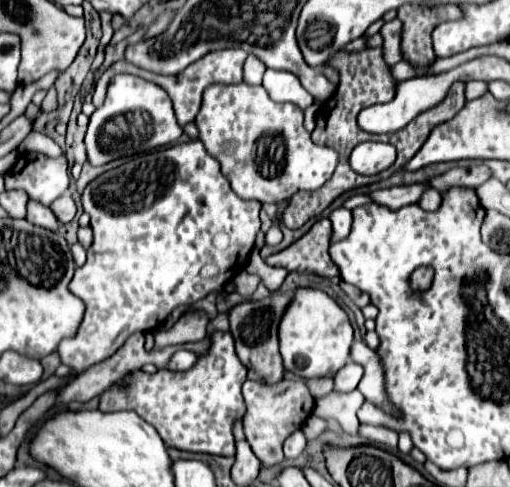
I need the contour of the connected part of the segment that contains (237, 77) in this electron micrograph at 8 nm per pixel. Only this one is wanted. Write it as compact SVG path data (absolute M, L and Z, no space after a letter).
M221 49L221 51L213 51L201 59L197 59L195 63L191 63L185 71L177 73L177 75L157 75L157 73L151 73L151 71L145 71L145 69L139 69L127 61L117 61L115 65L111 65L103 75L101 79L97 81L95 85L95 91L92 91L92 102L95 107L101 107L103 101L105 101L105 89L109 87L111 79L119 73L129 73L129 75L137 75L141 79L147 79L159 87L163 87L167 91L167 95L171 97L173 101L173 107L175 107L175 115L177 115L177 121L179 125L185 125L189 121L193 121L197 117L197 111L201 107L201 97L203 97L203 91L205 87L213 85L213 83L223 83L223 85L229 85L229 83L241 83L243 81L243 63L245 63L245 57L247 53L241 51L241 49Z

